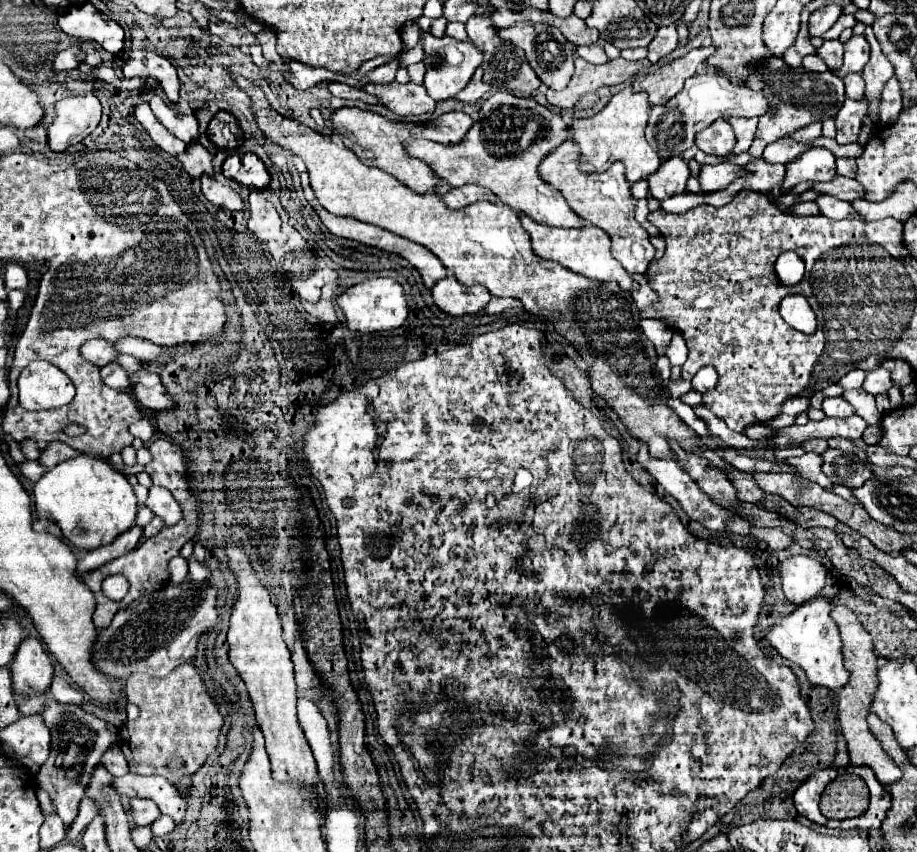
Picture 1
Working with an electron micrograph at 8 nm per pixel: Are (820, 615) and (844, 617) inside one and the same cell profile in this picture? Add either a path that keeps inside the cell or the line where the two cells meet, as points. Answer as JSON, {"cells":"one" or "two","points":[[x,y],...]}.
{"cells":"two","points":[[833,605],[830,616],[837,624],[842,641],[843,663],[846,670],[850,673],[848,683],[835,691]]}

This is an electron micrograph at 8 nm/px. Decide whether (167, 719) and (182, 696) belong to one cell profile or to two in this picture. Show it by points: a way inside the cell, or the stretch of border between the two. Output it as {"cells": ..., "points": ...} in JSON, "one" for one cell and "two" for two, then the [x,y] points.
{"cells":"one","points":[[178,712]]}

